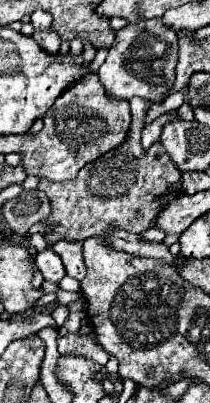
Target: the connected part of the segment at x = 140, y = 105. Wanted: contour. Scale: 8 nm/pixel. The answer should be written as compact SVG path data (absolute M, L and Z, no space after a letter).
M143 98L131 100L131 130L127 142L123 146L107 152L95 162L89 162L79 170L73 180L67 182L51 182L47 178L39 178L39 190L43 190L51 202L51 214L41 220L49 230L45 232L45 240L53 246L59 240L83 242L91 236L107 234L115 228L141 234L153 228L161 210L165 208L165 196L183 194L181 190L181 172L175 168L171 158L165 154L160 141L147 152L141 146L141 130L145 126L147 102Z

